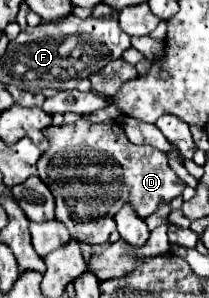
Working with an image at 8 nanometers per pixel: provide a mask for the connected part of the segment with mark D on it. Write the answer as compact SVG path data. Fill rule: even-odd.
M78 120L74 124L50 126L44 130L44 136L50 148L38 160L38 176L56 198L56 220L64 222L78 242L108 242L108 236L114 232L112 218L124 204L132 204L136 214L146 220L162 202L182 196L187 186L170 168L164 152L152 146L134 146L116 122L90 124Z

